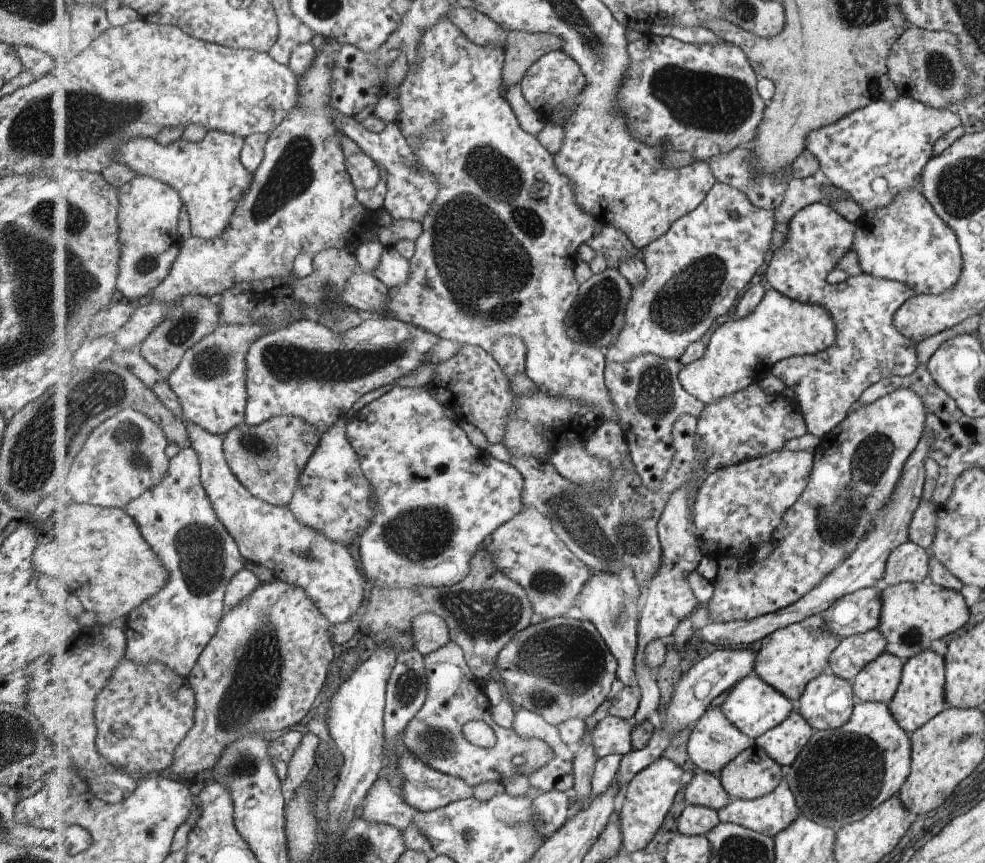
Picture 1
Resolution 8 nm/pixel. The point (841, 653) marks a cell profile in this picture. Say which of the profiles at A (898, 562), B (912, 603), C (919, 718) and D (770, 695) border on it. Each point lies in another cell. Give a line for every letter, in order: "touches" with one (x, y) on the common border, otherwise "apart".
A: apart
B: touches (885, 637)
C: apart
D: apart

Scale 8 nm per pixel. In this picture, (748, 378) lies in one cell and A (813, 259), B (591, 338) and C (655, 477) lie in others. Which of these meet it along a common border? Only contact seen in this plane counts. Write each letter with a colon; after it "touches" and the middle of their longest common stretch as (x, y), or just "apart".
A: touches (807, 302)
B: apart
C: touches (684, 386)

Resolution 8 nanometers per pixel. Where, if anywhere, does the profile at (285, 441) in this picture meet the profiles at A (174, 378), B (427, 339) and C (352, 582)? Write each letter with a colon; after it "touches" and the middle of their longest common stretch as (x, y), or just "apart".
A: touches (234, 427)
B: touches (288, 415)
C: touches (242, 483)

